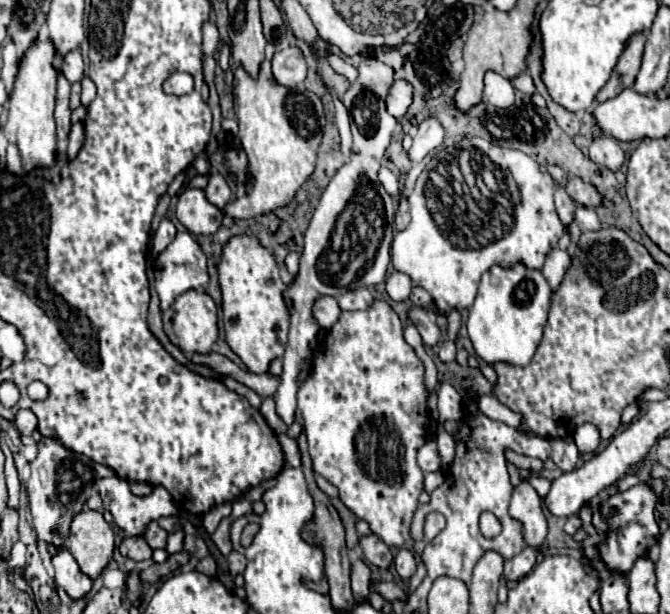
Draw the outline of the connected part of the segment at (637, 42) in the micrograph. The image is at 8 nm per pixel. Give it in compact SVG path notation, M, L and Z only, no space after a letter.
M638 35L634 37L634 41L630 41L630 45L626 45L626 53L622 53L610 81L600 89L596 101L604 103L608 99L618 97L624 89L632 87L636 81L636 75L640 71L640 63L642 63L642 51L644 51L644 41L646 35Z

